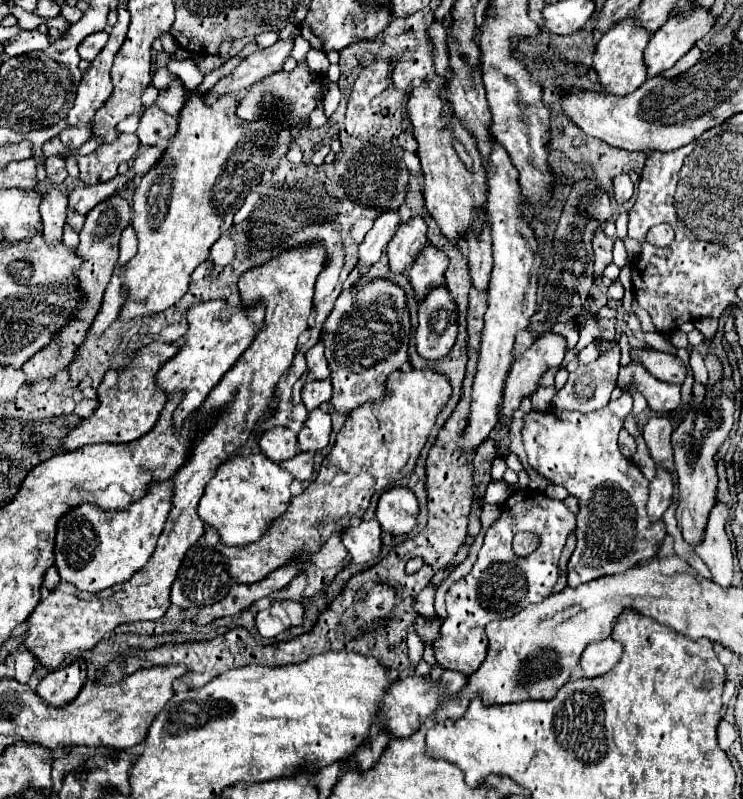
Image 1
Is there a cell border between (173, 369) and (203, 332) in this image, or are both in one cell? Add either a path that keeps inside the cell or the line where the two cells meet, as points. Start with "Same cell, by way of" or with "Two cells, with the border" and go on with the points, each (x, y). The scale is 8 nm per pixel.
Same cell, by way of (195, 351)

